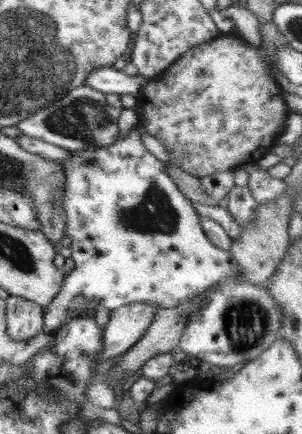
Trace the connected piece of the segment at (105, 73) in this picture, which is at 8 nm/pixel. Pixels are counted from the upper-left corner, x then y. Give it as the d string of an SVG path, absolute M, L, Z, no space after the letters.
M102 66L92 70L84 82L85 85L105 94L132 94L136 96L148 83L148 77L130 76L113 66Z

